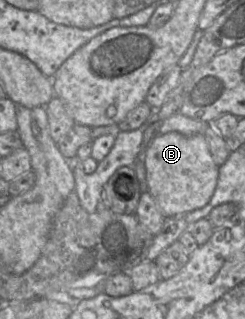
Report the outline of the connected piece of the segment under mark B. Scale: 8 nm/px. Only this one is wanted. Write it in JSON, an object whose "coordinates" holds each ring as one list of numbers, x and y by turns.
{"coordinates":[[179,132,156,135,147,147,144,165,148,191,165,218,183,216,208,204,216,189,220,168,205,135]]}

